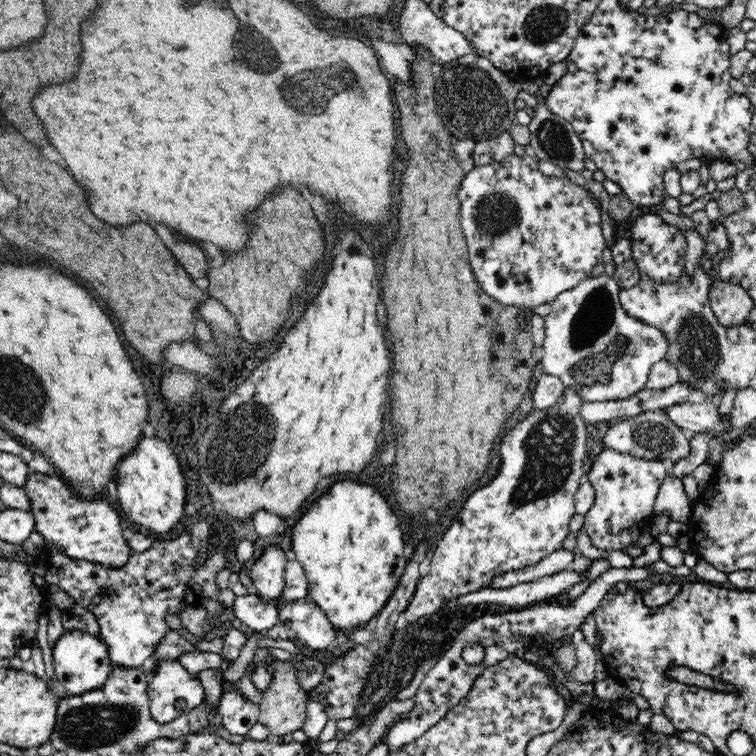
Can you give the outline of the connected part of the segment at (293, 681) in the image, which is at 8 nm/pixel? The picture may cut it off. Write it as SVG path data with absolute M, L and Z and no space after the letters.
M272 657L266 659L268 671L272 672L272 678L268 688L261 691L262 700L259 704L260 714L257 722L267 726L271 738L274 740L285 740L289 736L303 728L306 720L309 693L300 686L299 679L296 679L296 668L290 660L282 661Z

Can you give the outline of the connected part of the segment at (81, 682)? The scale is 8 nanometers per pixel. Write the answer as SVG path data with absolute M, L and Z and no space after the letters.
M64 629L51 648L54 670L58 682L63 684L68 696L78 696L104 686L112 668L107 644L102 638L78 629Z

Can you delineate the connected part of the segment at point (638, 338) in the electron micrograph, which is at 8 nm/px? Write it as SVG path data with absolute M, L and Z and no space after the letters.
M605 273L597 277L588 276L572 290L565 290L550 302L551 311L544 318L545 339L543 341L543 370L563 383L564 388L573 388L586 402L624 400L644 389L652 365L662 360L668 352L668 339L660 329L632 318L622 308L618 287L614 277Z

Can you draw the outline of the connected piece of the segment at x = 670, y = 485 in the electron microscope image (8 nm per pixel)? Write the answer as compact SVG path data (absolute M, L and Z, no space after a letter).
M669 468L667 475L659 486L654 505L654 516L668 512L671 521L688 524L691 507L682 479L674 477L674 473Z

